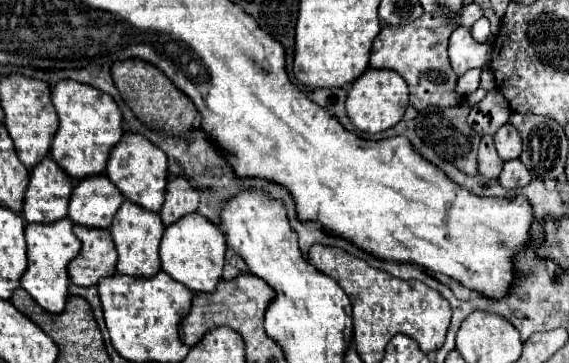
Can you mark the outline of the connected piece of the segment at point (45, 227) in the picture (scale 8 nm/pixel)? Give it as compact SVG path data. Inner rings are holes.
M61 219L55 223L27 223L25 225L29 267L27 267L27 273L23 273L23 277L21 277L21 287L47 313L61 313L65 309L65 303L67 303L67 295L69 295L67 265L81 251L81 241L73 235L71 225L73 223L69 219Z

